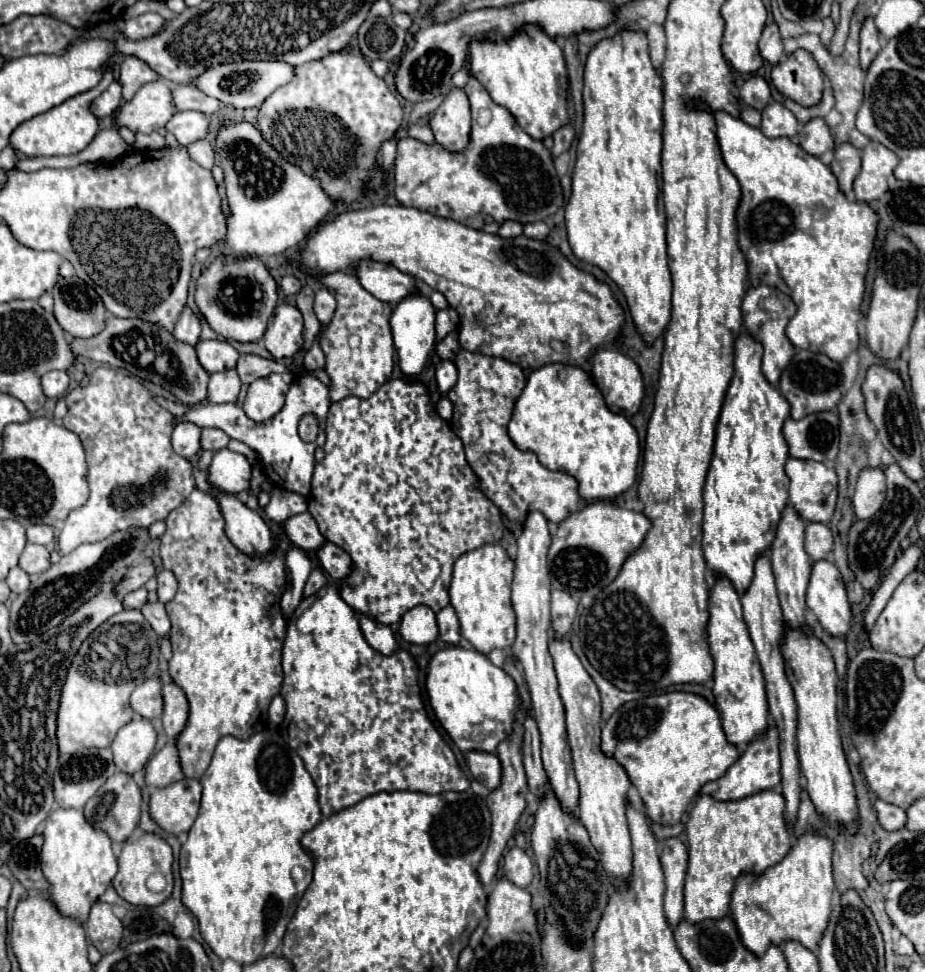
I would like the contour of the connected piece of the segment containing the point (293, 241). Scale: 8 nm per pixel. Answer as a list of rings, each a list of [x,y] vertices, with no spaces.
[[[223,120],[217,126],[217,136],[213,140],[213,148],[217,154],[217,162],[225,174],[225,190],[231,206],[231,216],[227,218],[227,246],[235,256],[273,256],[281,254],[287,248],[297,246],[307,234],[311,234],[333,210],[333,200],[321,188],[319,178],[305,174],[301,166],[287,162],[261,134],[261,130],[247,122]]]

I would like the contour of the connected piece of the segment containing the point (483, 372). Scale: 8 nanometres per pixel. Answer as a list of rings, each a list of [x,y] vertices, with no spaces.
[[[467,350],[457,352],[453,362],[459,370],[459,380],[447,392],[447,398],[455,404],[449,424],[463,440],[467,462],[477,474],[485,496],[513,522],[523,522],[531,510],[541,512],[551,522],[561,522],[561,518],[575,512],[581,506],[577,480],[567,472],[545,468],[539,464],[535,452],[519,450],[507,434],[515,400],[525,388],[523,370],[503,358],[491,358]]]

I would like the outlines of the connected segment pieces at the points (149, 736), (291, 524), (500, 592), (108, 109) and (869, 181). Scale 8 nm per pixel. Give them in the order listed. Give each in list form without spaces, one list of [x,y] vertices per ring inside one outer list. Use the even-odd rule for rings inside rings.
[[[135,716],[129,724],[125,724],[117,732],[111,744],[115,766],[125,774],[143,770],[143,766],[147,764],[147,760],[155,750],[155,742],[157,734],[151,722],[141,716]]]
[[[309,512],[287,518],[283,522],[283,532],[291,540],[291,544],[295,544],[295,546],[299,546],[301,550],[307,550],[307,552],[317,550],[325,542],[325,538],[321,538],[317,524],[313,522]]]
[[[499,544],[481,546],[469,554],[463,554],[455,562],[453,580],[449,588],[451,606],[457,612],[461,624],[461,636],[465,636],[481,654],[489,654],[495,648],[511,648],[515,642],[511,578],[513,578],[513,560]]]
[[[111,82],[109,88],[91,102],[91,112],[97,118],[113,116],[115,110],[121,106],[121,102],[123,102],[123,98],[121,98],[121,84],[119,82]]]
[[[869,142],[869,146],[863,148],[863,166],[853,184],[857,200],[871,202],[881,198],[887,190],[887,180],[893,176],[897,164],[899,156],[895,152],[879,142]]]

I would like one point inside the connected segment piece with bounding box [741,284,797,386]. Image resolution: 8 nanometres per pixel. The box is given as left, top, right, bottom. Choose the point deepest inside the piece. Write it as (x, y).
(766, 312)

